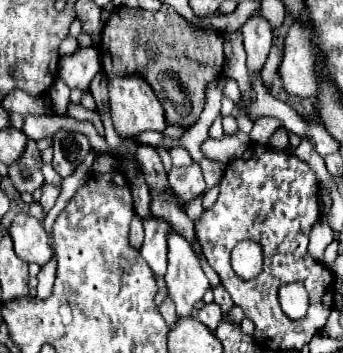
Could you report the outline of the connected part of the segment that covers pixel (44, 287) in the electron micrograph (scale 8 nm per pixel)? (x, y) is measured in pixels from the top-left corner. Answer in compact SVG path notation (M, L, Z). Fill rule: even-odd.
M56 254L52 256L52 260L48 264L44 264L40 268L38 274L38 298L48 298L52 294L52 286L54 286L54 278L56 278Z

